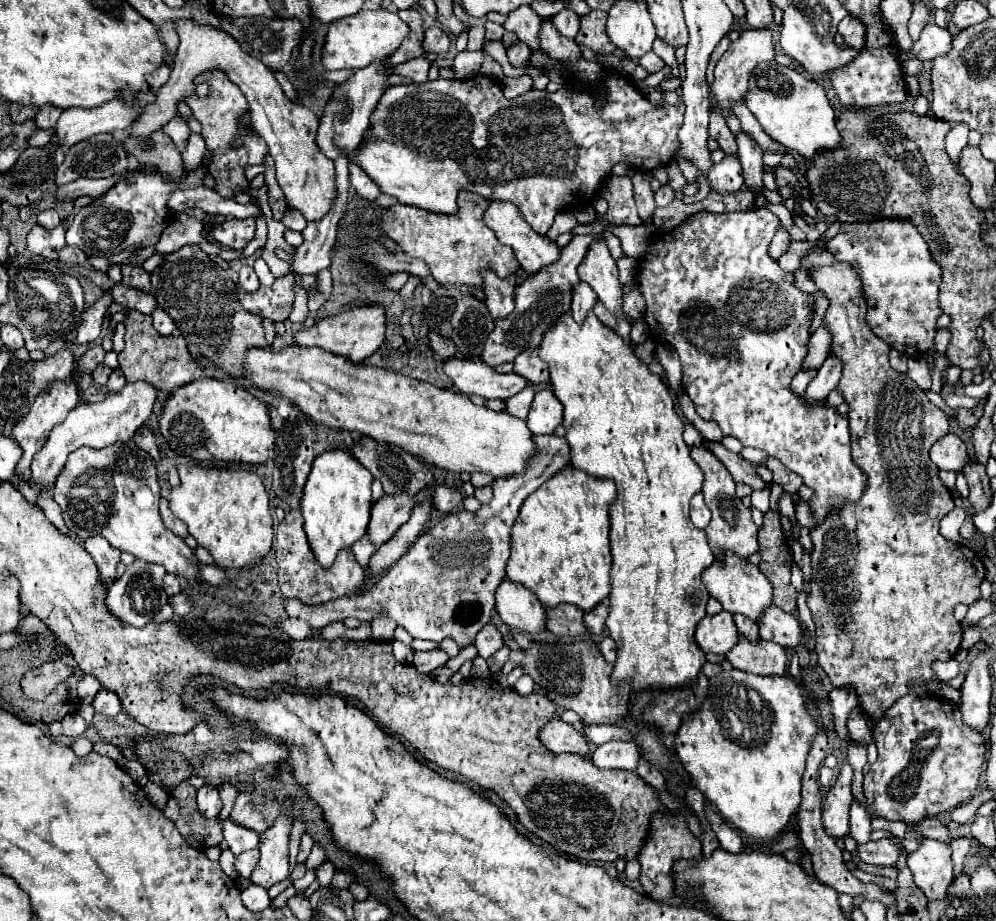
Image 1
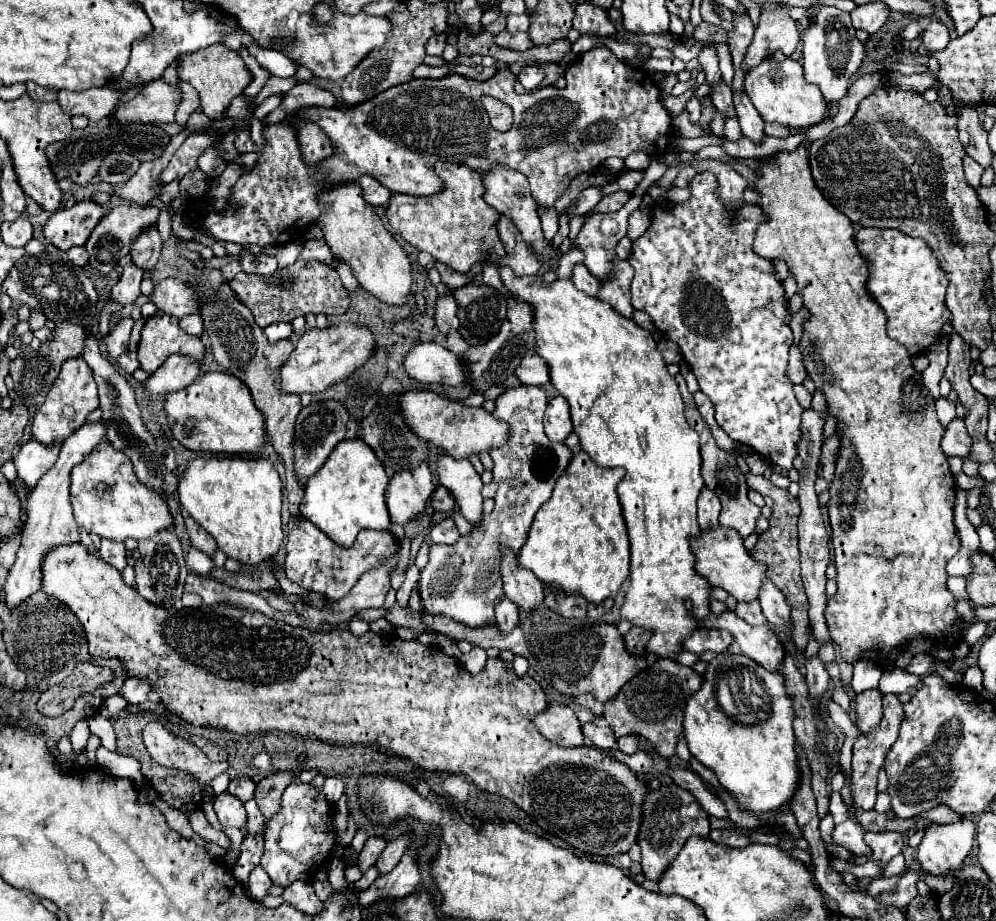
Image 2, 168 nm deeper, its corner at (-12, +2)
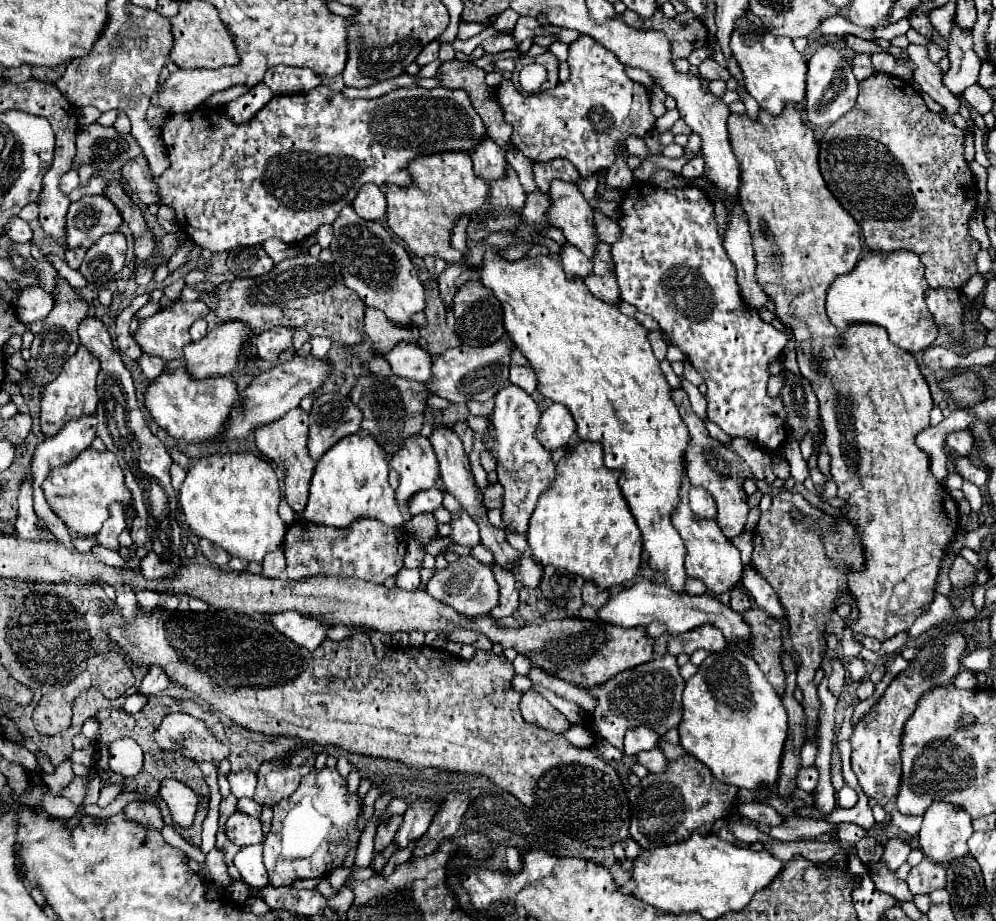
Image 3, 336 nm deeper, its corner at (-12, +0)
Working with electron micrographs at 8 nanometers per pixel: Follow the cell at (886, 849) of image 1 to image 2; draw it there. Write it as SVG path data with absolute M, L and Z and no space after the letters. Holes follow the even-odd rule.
M847 820L847 822L835 826L833 838L835 838L837 844L841 844L843 848L847 848L847 850L853 852L855 856L867 856L867 858L871 858L873 850L865 844L863 832L865 832L865 830L863 830L861 826L857 826L857 822Z

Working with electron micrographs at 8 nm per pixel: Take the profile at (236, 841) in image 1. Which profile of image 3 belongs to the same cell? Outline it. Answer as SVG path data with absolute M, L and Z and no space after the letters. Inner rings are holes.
M239 798L237 800L237 810L243 812L243 814L249 814L249 816L255 816L255 818L261 816L261 804L257 804L251 798Z

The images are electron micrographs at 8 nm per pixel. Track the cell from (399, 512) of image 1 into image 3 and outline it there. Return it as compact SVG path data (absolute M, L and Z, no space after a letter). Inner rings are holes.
M415 434L413 438L407 438L403 442L403 446L391 458L391 468L399 472L399 506L407 506L417 490L431 488L435 484L435 478L439 476L439 464L433 446L421 434Z

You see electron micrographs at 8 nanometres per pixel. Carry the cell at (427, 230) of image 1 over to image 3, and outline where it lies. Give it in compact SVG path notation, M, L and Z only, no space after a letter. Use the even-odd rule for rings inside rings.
M437 152L409 162L409 186L385 184L387 224L389 228L419 256L435 256L445 262L461 260L461 254L451 248L451 228L457 214L477 216L487 200L489 186L473 172L473 162L467 152Z

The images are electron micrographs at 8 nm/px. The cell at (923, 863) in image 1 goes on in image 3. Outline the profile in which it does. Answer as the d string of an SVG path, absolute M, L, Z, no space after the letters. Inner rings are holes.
M933 802L923 816L919 848L933 862L947 864L967 854L971 834L971 816L965 810L949 802Z

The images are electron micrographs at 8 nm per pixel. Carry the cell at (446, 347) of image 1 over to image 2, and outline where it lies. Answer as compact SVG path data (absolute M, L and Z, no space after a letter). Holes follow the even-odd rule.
M443 296L437 300L437 310L435 310L435 322L441 334L449 334L451 330L459 328L457 320L457 304L453 296Z

